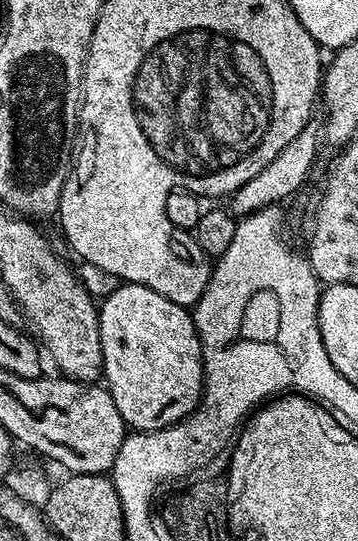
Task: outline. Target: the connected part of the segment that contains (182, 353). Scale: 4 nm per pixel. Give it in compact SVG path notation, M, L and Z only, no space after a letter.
M122 282L117 286L119 288L108 293L106 301L98 308L104 384L110 389L116 410L120 410L125 424L140 432L155 432L157 428L167 428L169 424L189 416L198 407L204 387L202 347L194 328L193 315L187 309L143 284Z

